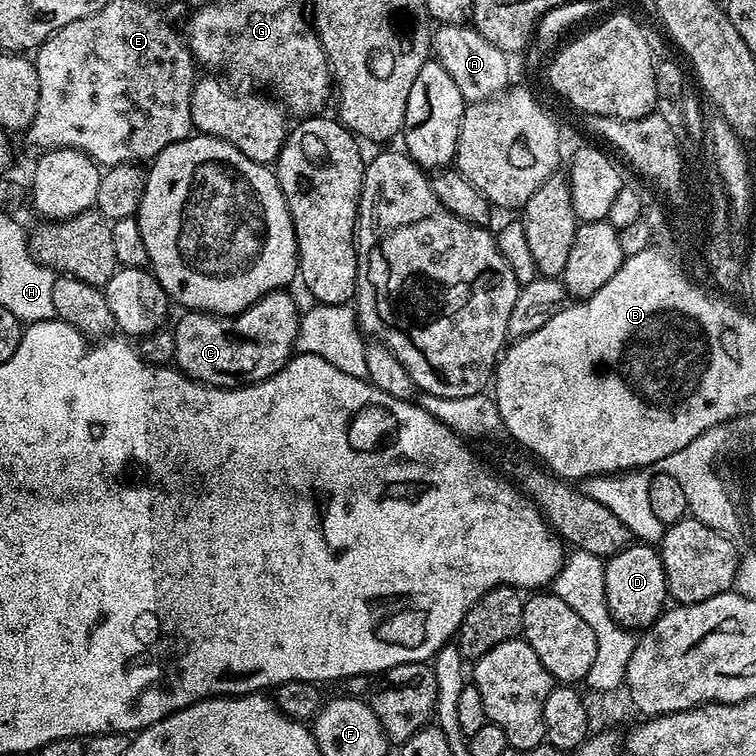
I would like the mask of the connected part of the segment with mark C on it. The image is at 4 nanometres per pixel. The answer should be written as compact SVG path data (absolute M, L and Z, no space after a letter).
M277 290L274 292L267 292L265 296L257 304L251 304L245 312L239 312L237 316L231 318L221 318L215 314L209 314L207 312L197 312L195 310L185 311L184 317L177 322L176 328L171 329L172 337L174 338L174 346L172 347L172 359L175 367L179 371L183 372L185 376L189 376L190 379L196 381L197 384L203 384L205 386L211 386L213 388L235 388L237 386L243 386L245 384L259 384L261 380L269 380L274 373L278 370L282 370L285 364L292 359L294 355L294 349L296 347L296 331L300 325L301 313L296 312L296 304L287 296L287 291Z

